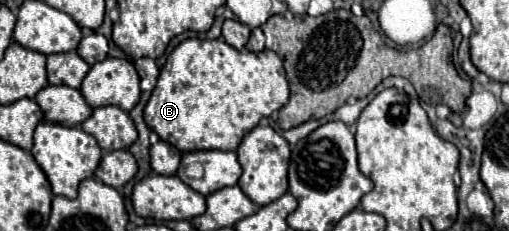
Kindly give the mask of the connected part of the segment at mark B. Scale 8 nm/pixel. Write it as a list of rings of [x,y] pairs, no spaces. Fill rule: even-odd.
[[[189,38],[185,42],[181,42],[169,56],[167,56],[167,62],[165,66],[161,68],[161,74],[157,78],[157,86],[145,106],[145,124],[167,144],[173,144],[177,150],[181,152],[195,152],[195,150],[237,150],[237,146],[241,144],[241,140],[259,124],[261,118],[267,118],[271,116],[273,110],[279,110],[287,104],[289,100],[289,84],[287,84],[287,78],[285,78],[285,68],[283,68],[283,62],[281,58],[271,52],[271,50],[261,50],[261,52],[239,52],[235,50],[233,46],[229,46],[225,40],[217,38],[217,40],[199,40],[199,38]]]

